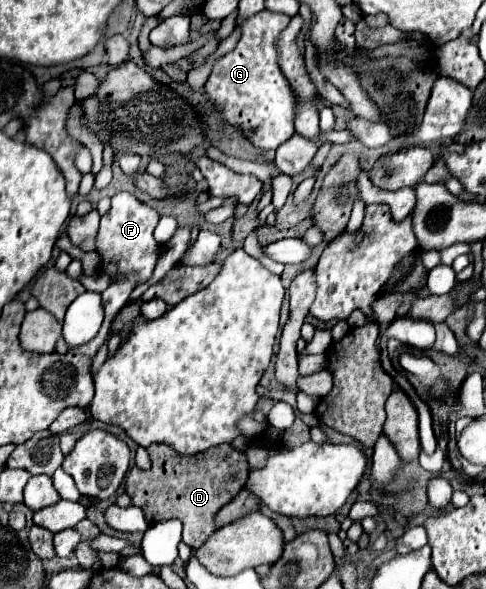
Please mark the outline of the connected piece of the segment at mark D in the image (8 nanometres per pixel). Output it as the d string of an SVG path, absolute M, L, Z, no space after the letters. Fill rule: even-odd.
M229 443L215 445L195 457L183 457L169 445L149 445L151 469L159 471L153 479L145 483L145 471L133 467L127 477L127 493L133 505L145 511L149 523L161 523L169 519L179 519L183 523L183 543L191 549L199 549L215 531L215 515L223 505L227 505L247 483L247 461L241 451L235 451ZM231 455L231 471L229 471Z

